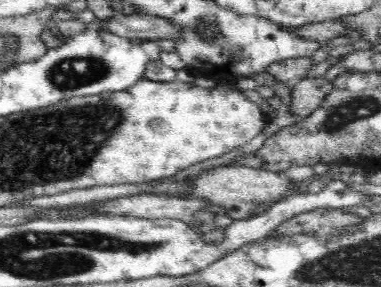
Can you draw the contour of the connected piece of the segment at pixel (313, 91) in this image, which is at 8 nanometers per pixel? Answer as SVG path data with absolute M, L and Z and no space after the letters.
M323 76L313 77L313 79L306 78L294 83L295 87L291 89L289 110L298 119L303 119L313 113L334 87L332 81L325 79Z

